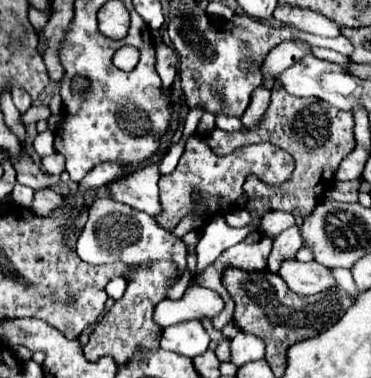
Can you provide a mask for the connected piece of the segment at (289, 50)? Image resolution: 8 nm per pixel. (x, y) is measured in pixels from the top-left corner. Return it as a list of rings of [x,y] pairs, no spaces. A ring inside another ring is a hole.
[[[303,41],[281,43],[279,47],[271,49],[271,53],[267,55],[267,59],[265,59],[267,73],[263,73],[263,79],[271,81],[271,75],[277,75],[279,71],[285,71],[287,67],[297,63],[305,55],[311,55],[311,45],[309,43],[303,43]]]

